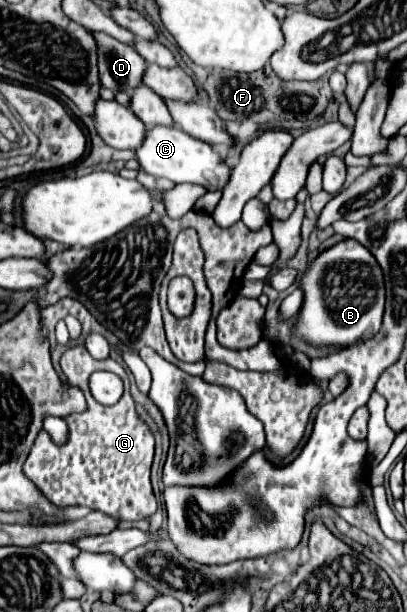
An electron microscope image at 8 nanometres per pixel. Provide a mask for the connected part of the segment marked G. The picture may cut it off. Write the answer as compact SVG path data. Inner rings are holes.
M75 346L61 358L61 368L71 386L79 386L87 398L87 410L67 416L71 424L71 440L65 446L55 446L47 432L35 440L31 454L23 464L23 474L33 480L39 490L57 506L89 506L117 520L143 520L157 510L150 473L155 450L155 438L139 420L135 402L129 394L127 372L121 364L107 358L97 362L87 348ZM95 370L115 372L125 382L125 394L113 406L99 404L89 392L89 376Z

